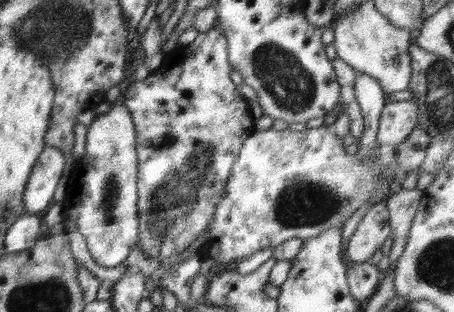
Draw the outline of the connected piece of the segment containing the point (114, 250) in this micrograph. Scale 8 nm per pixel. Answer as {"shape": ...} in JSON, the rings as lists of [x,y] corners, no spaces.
{"shape":[[[118,100],[107,113],[96,116],[87,128],[86,150],[75,165],[62,201],[62,218],[74,222],[86,238],[94,262],[106,268],[122,264],[139,241],[136,140],[136,127],[124,103]]]}

